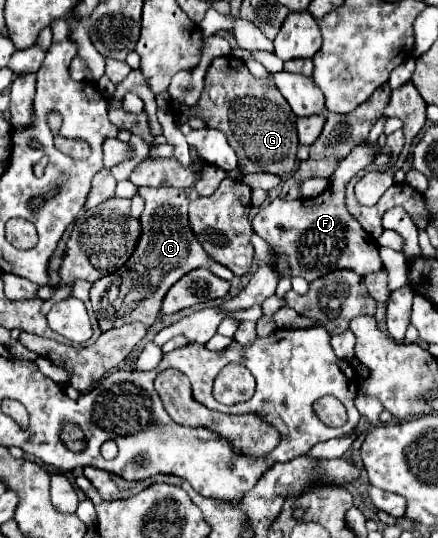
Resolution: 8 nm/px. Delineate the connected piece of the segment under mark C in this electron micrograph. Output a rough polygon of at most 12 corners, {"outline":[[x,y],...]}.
{"outline":[[140,188],[130,260],[92,284],[102,332],[152,326],[164,294],[210,258],[186,192]]}

